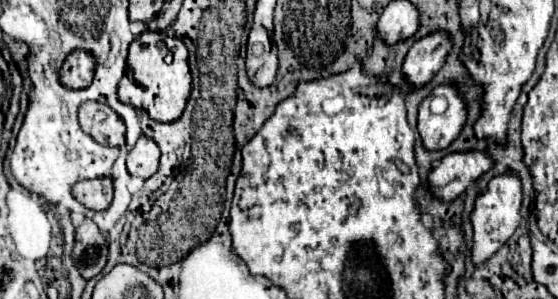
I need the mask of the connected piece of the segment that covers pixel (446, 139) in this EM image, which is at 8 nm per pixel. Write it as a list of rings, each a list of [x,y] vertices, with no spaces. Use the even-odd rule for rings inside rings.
[[[451,84],[435,88],[419,106],[417,128],[423,146],[431,152],[447,148],[459,136],[465,120],[467,120],[467,110],[463,100],[457,96],[457,88]],[[435,96],[443,96],[447,100],[447,110],[443,114],[433,114],[429,108]]]

